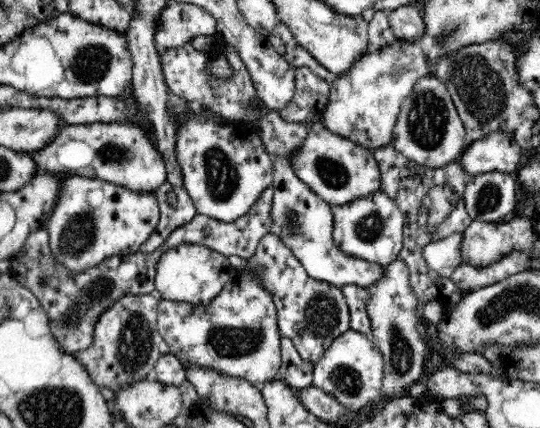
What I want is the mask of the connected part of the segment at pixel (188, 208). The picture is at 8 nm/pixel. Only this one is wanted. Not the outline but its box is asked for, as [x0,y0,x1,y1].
[140,181,198,253]

